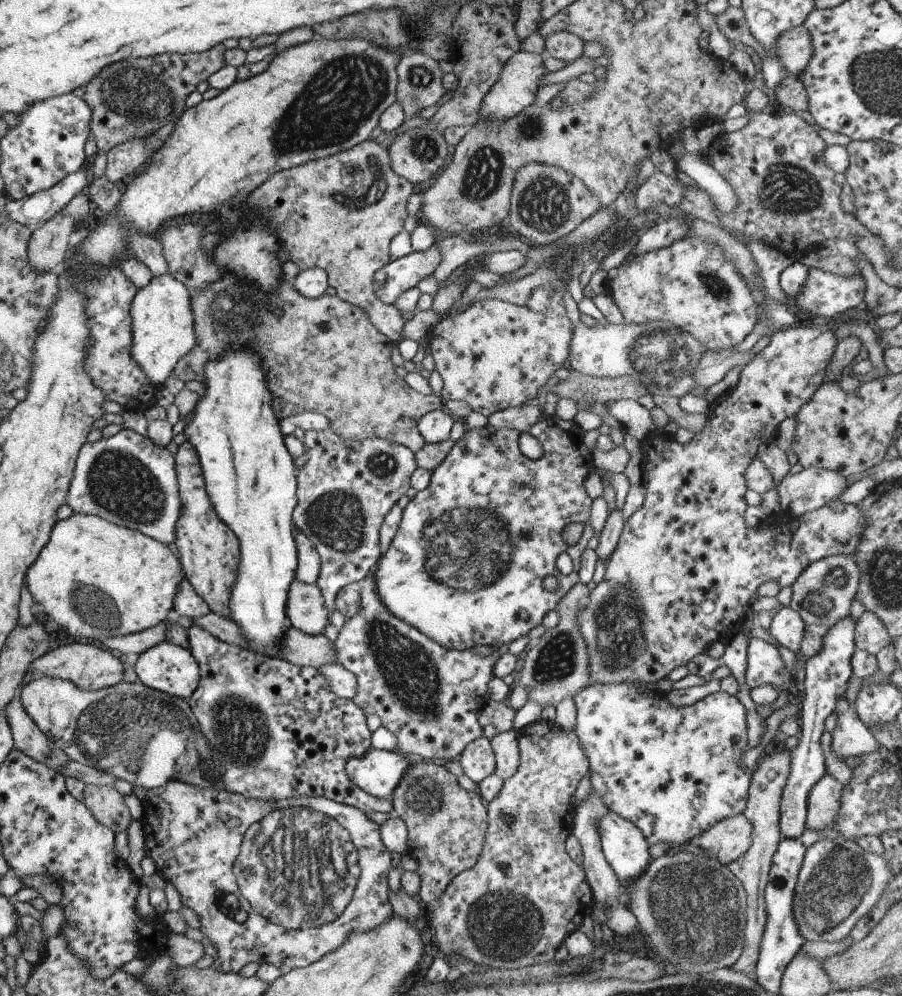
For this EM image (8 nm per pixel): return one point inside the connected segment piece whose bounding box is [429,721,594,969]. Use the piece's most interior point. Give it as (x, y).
(513, 908)

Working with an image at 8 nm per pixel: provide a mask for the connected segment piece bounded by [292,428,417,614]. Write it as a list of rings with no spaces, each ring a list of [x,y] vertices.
[[[329,428],[322,431],[305,431],[302,444],[309,456],[307,456],[305,464],[296,471],[296,503],[292,510],[292,522],[313,543],[319,555],[320,569],[315,584],[319,587],[328,614],[331,614],[336,609],[334,607],[334,600],[337,591],[341,590],[342,586],[348,585],[353,581],[361,582],[364,576],[367,576],[369,569],[378,561],[380,557],[380,542],[378,539],[379,525],[383,522],[383,517],[389,512],[389,509],[407,492],[407,489],[410,487],[410,477],[417,466],[414,459],[414,452],[406,446],[380,438],[365,439],[362,441],[342,441]]]

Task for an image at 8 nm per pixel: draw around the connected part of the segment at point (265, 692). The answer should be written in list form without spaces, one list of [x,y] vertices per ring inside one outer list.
[[[195,624],[187,628],[186,634],[189,652],[200,672],[198,685],[187,701],[222,772],[223,789],[247,799],[282,801],[291,797],[325,797],[354,806],[365,814],[392,813],[391,801],[370,795],[347,777],[345,763],[351,757],[365,754],[371,747],[372,732],[366,725],[364,712],[351,699],[337,696],[316,668],[292,665],[277,657],[257,656],[251,649],[227,644]]]

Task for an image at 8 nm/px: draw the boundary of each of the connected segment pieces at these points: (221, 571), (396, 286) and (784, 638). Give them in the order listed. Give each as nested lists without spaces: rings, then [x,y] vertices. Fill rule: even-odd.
[[[183,441],[177,447],[174,463],[182,509],[176,522],[176,533],[171,548],[177,554],[183,576],[206,602],[208,609],[212,613],[228,618],[229,595],[236,581],[240,557],[237,537],[219,520],[209,502],[204,489],[201,465],[190,442]]]
[[[436,241],[427,250],[411,251],[376,270],[372,289],[381,302],[391,305],[404,290],[415,287],[419,281],[431,275],[439,263],[440,250]]]
[[[781,607],[771,617],[769,634],[778,644],[791,652],[797,652],[803,638],[804,622],[792,608]]]

